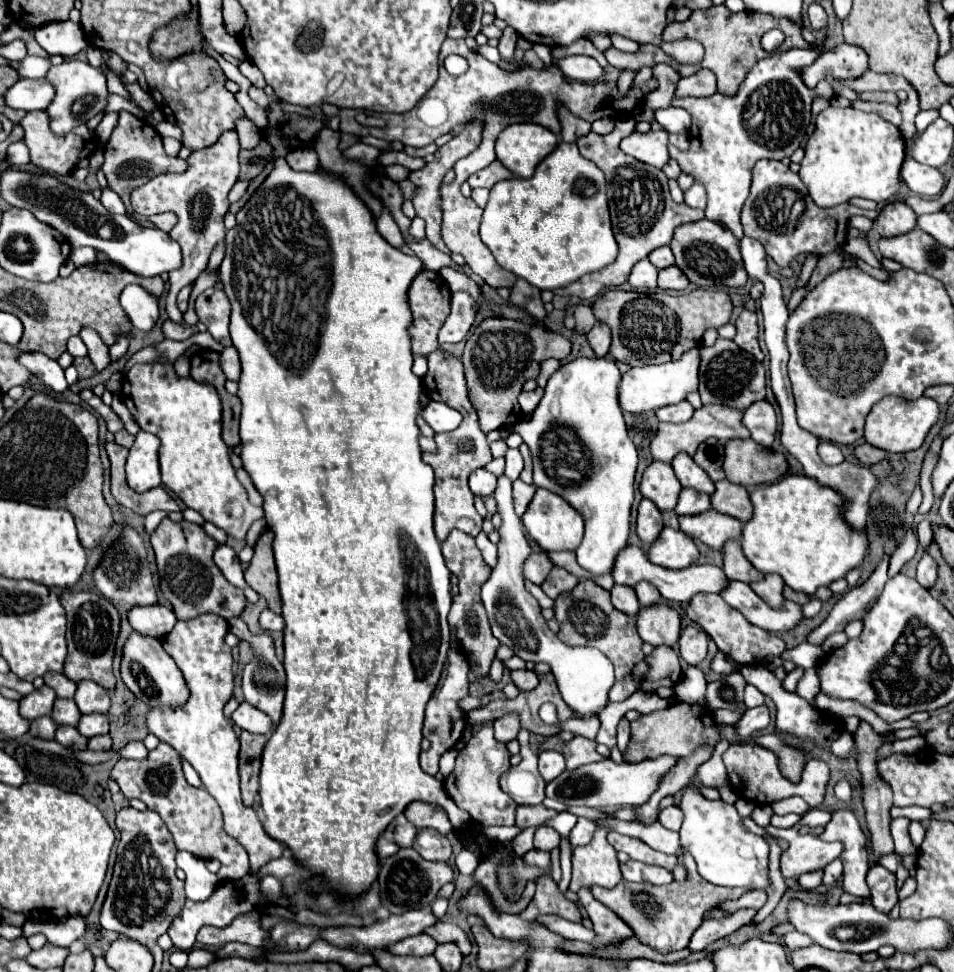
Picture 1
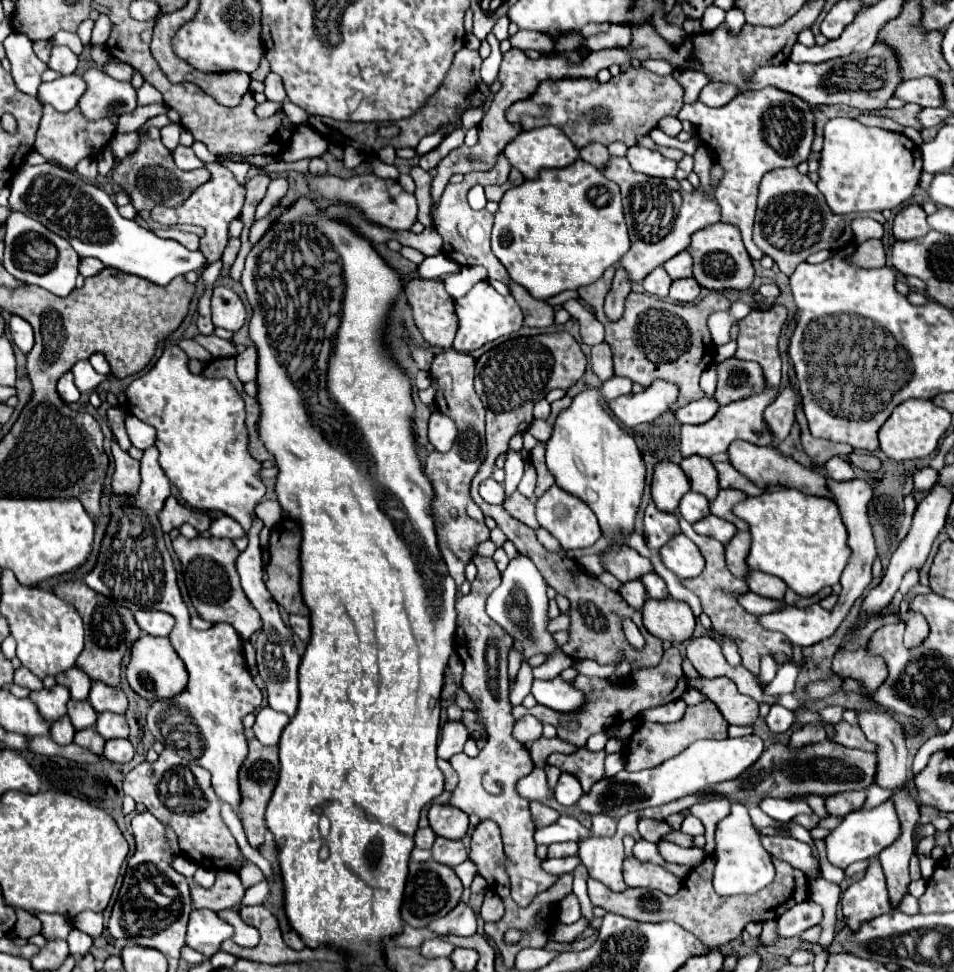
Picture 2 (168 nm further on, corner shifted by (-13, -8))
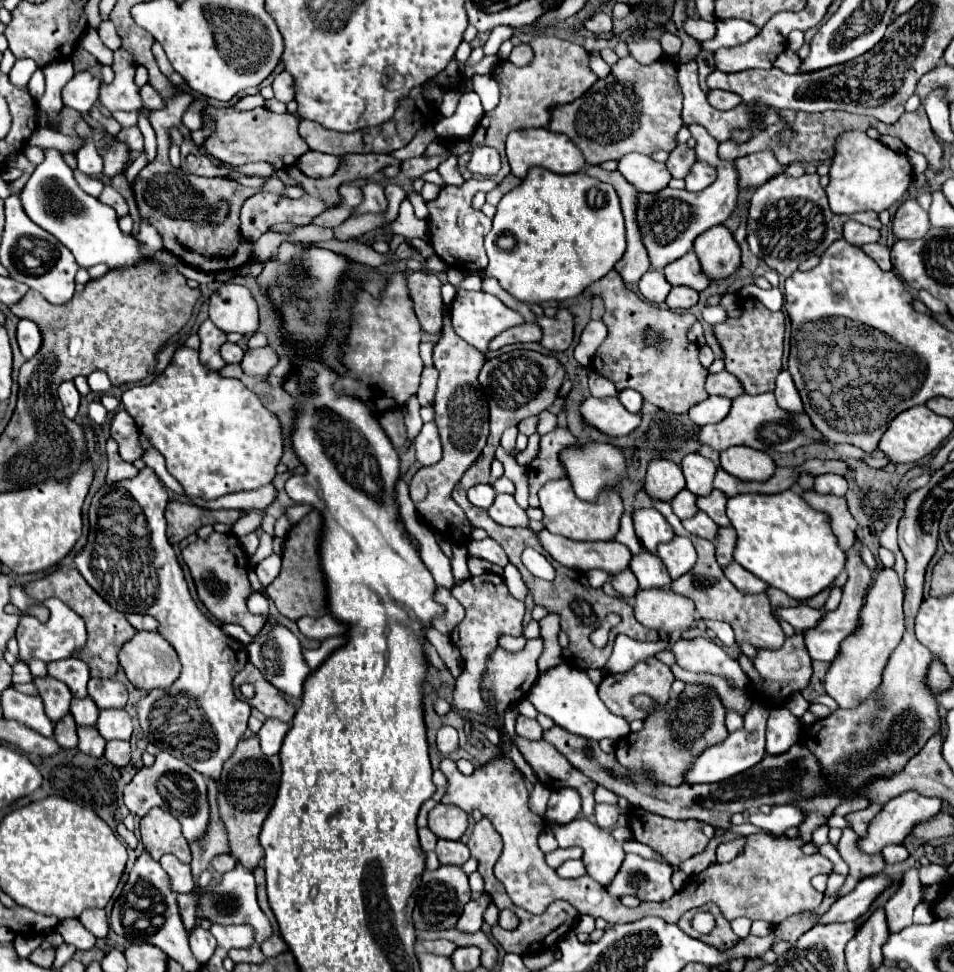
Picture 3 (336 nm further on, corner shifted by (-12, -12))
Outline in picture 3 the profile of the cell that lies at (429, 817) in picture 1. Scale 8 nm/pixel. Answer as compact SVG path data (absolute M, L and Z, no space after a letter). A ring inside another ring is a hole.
M437 804L429 812L429 828L437 838L459 840L467 830L467 814L451 804Z

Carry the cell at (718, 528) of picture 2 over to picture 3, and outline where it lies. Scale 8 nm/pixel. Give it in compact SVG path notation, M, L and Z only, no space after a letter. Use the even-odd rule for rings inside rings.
M697 512L693 518L687 518L683 522L683 526L695 534L695 536L701 536L701 538L707 538L707 540L715 540L717 536L717 524L705 514L705 512Z

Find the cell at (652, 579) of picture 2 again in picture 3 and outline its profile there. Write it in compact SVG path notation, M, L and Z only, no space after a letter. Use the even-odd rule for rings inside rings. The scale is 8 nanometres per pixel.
M641 552L631 556L629 568L637 576L637 582L641 588L665 588L671 584L665 564L655 554Z

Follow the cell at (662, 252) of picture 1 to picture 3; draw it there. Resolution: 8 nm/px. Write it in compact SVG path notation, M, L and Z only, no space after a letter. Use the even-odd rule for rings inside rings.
M687 252L681 256L681 260L675 260L673 264L667 264L663 268L663 274L671 286L689 286L697 292L703 292L711 286L709 276L701 272L701 264L697 260L695 252Z

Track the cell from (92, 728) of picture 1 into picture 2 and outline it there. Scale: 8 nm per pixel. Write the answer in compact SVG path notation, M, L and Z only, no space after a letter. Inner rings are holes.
M112 712L98 714L96 730L104 740L128 738L128 724L126 724L126 718L122 714L112 714Z

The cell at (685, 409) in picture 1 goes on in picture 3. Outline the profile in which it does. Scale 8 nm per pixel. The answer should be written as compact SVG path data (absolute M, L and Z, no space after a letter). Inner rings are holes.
M709 396L707 400L699 402L697 406L693 406L689 410L689 418L699 426L717 424L719 420L723 420L729 414L729 408L731 408L729 398L725 398L725 396Z

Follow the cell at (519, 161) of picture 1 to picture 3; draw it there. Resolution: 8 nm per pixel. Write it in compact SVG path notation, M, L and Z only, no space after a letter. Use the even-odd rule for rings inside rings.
M545 128L513 130L507 136L507 160L509 160L511 172L517 178L525 178L525 174L531 166L541 166L555 174L575 174L575 172L583 170L583 166L585 166L585 158L581 156L581 150L565 134L555 134Z

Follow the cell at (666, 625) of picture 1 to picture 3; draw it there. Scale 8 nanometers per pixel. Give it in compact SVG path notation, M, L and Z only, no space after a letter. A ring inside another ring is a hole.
M639 588L633 598L635 618L655 630L685 630L695 616L695 604L671 588Z

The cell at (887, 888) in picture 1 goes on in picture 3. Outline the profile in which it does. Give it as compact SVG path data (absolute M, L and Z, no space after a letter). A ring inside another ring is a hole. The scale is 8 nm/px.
M921 902L917 908L915 908L915 916L913 916L913 924L931 924L935 920L933 912L931 912L931 906L927 906L927 902Z

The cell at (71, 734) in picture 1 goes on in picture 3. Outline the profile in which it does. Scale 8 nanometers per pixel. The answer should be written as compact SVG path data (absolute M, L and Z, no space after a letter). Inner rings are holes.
M85 726L85 728L77 728L79 734L79 750L89 754L89 756L97 756L101 758L105 752L105 738L97 732L95 726Z

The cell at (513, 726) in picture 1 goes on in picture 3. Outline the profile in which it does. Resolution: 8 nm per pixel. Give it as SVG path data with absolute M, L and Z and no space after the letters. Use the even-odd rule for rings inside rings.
M525 716L517 718L517 728L515 730L521 738L527 738L527 740L541 740L541 734L543 734L543 728L539 726L539 722L529 720Z

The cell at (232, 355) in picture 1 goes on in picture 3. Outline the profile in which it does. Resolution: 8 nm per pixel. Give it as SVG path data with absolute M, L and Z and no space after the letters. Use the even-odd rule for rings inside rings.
M271 346L249 348L245 352L241 368L245 374L251 374L251 376L267 376L269 370L277 364L277 360L279 360L279 356Z

